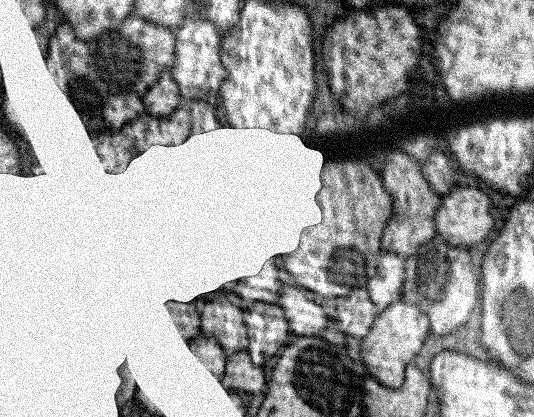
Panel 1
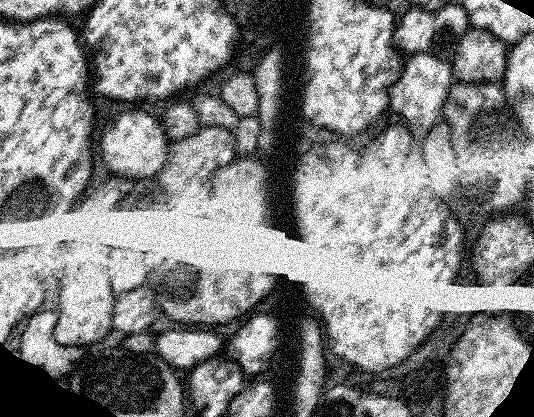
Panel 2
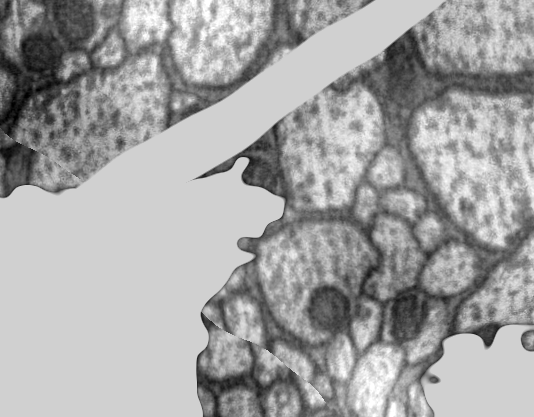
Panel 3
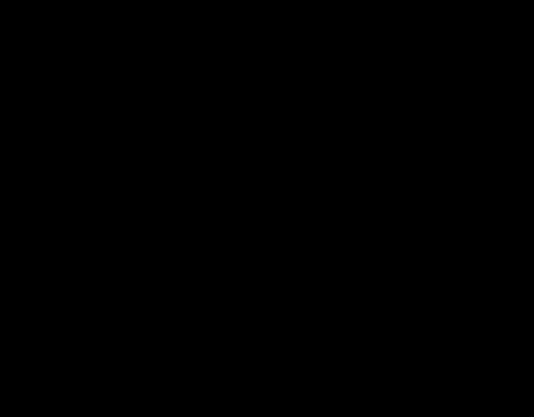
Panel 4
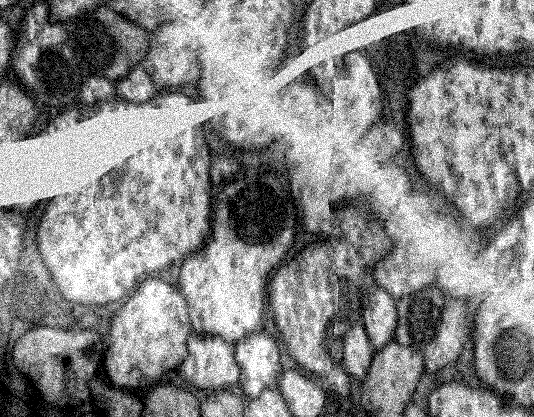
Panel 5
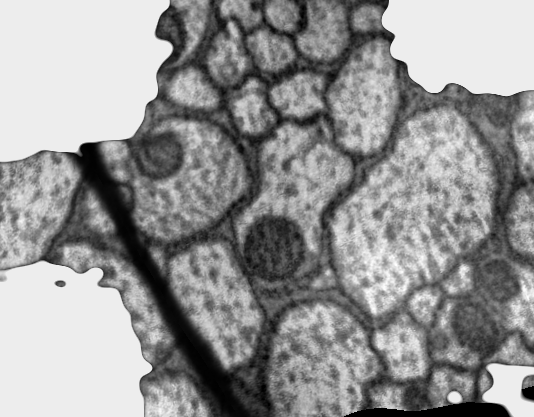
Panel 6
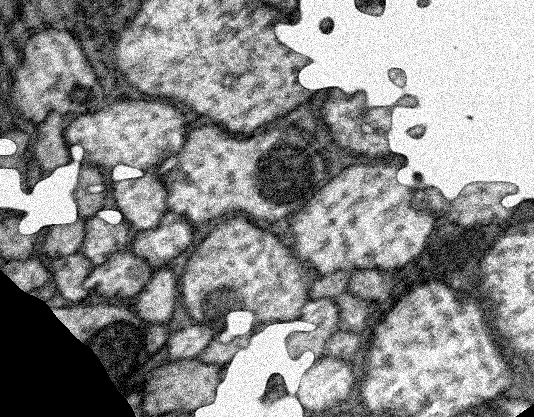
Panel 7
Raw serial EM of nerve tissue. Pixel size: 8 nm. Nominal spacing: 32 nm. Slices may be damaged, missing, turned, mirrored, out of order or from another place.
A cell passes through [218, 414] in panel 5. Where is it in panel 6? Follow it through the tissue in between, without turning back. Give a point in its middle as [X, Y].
[271, 53]

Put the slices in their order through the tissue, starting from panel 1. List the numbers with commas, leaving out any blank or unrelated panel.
1, 2, 3, 6, 7, 5

